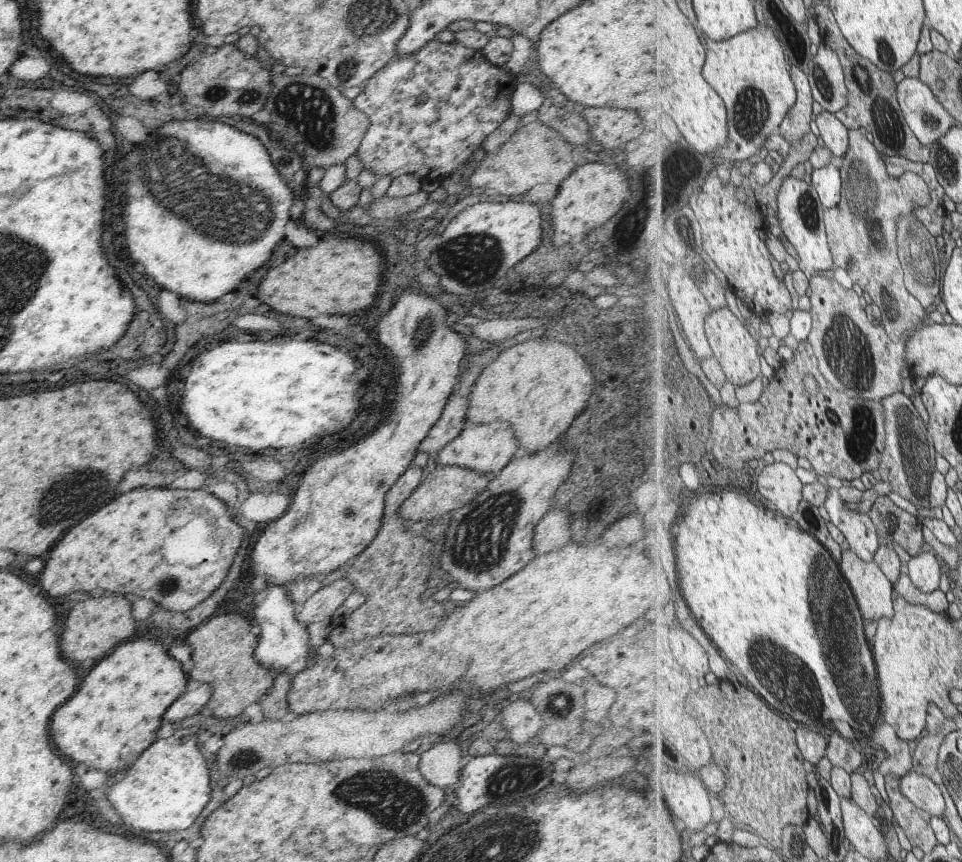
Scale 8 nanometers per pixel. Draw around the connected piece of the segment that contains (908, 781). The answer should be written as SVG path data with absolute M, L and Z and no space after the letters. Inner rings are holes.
M912 769L901 778L901 790L916 807L932 816L943 816L946 811L945 795L935 779Z

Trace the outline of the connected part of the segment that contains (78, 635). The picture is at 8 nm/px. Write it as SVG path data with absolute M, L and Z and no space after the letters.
M101 596L89 598L79 602L67 614L65 630L61 636L61 654L73 662L87 662L87 660L101 660L109 654L118 644L131 637L135 632L135 619L131 616L131 604L125 602L123 596Z

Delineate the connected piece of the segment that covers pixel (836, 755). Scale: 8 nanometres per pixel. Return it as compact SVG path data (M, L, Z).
M836 731L829 736L829 740L826 756L829 757L834 766L844 768L849 774L853 774L857 770L861 772L863 756L861 756L861 749L856 743L843 738Z

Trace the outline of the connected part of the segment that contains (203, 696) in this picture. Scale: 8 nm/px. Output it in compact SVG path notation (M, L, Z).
M207 683L188 684L183 694L171 703L162 716L162 724L179 722L183 718L193 716L208 704L211 696L211 685Z

